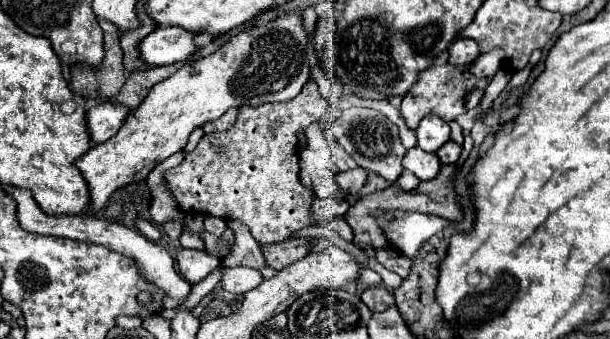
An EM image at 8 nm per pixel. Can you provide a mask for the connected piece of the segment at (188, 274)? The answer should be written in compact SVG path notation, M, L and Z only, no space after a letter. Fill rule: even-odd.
M180 249L176 255L180 275L190 281L198 283L210 273L210 255L198 249Z

